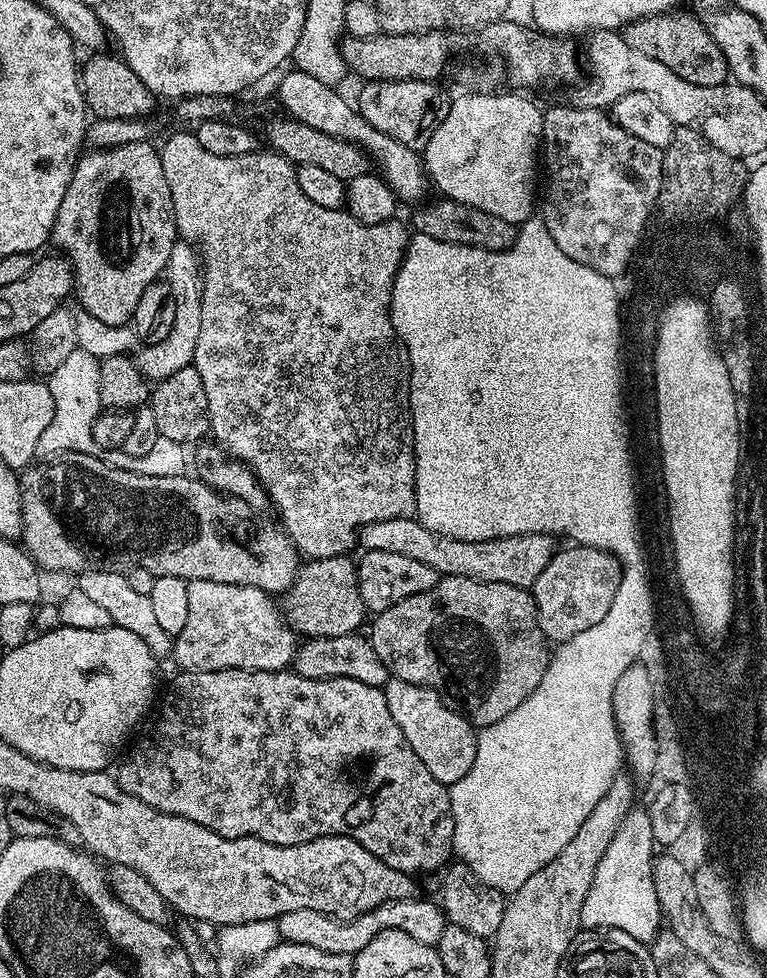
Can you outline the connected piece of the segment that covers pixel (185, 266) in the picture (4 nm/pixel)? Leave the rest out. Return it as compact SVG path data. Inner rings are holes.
M178 242L168 259L166 279L172 286L174 302L174 326L170 334L162 342L141 347L140 353L135 353L134 359L142 374L150 382L159 382L170 378L177 370L189 367L194 358L194 350L198 346L198 333L202 330L202 257L193 245Z

